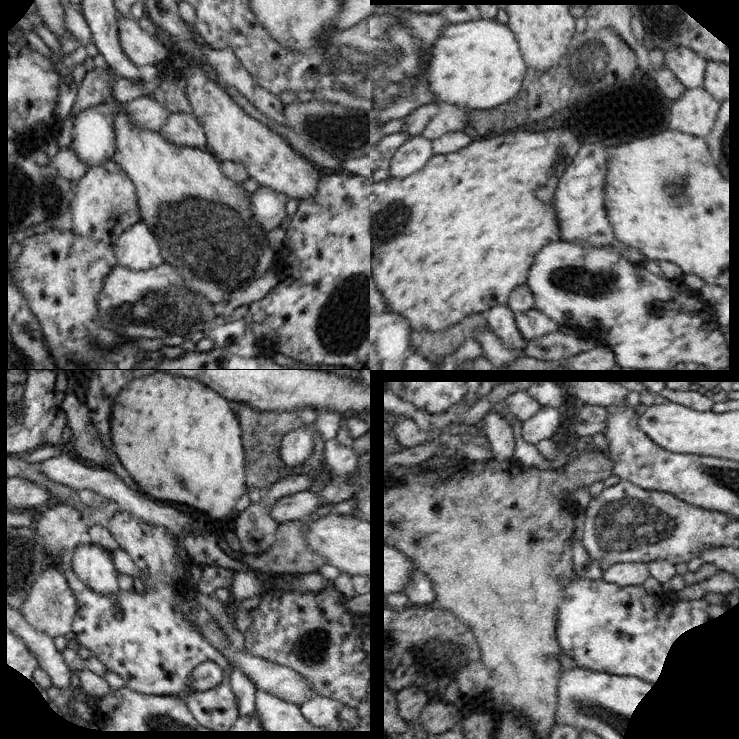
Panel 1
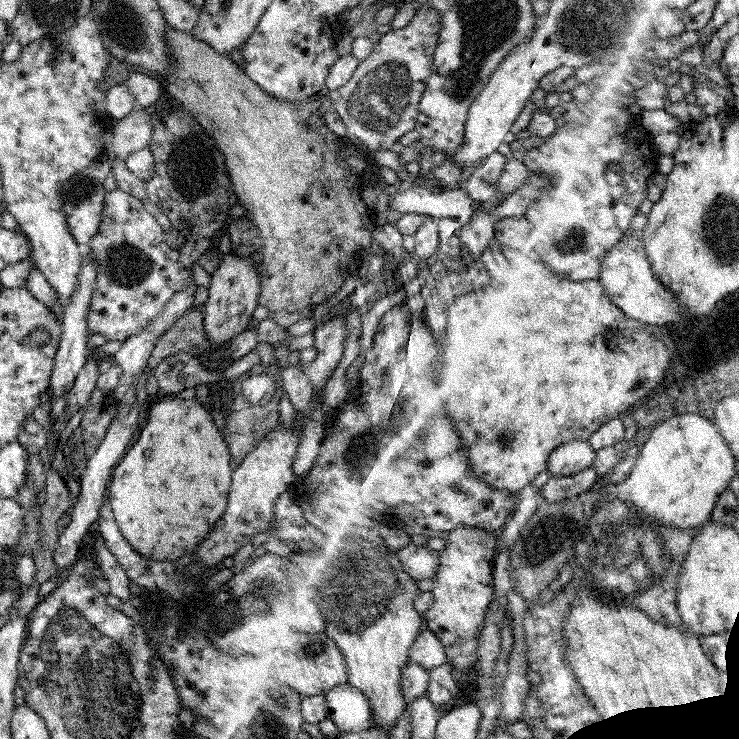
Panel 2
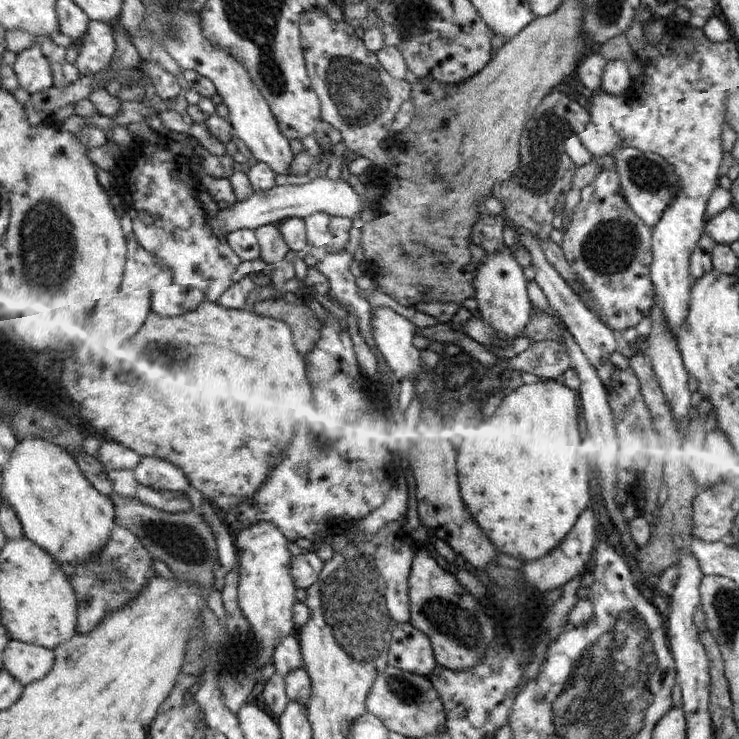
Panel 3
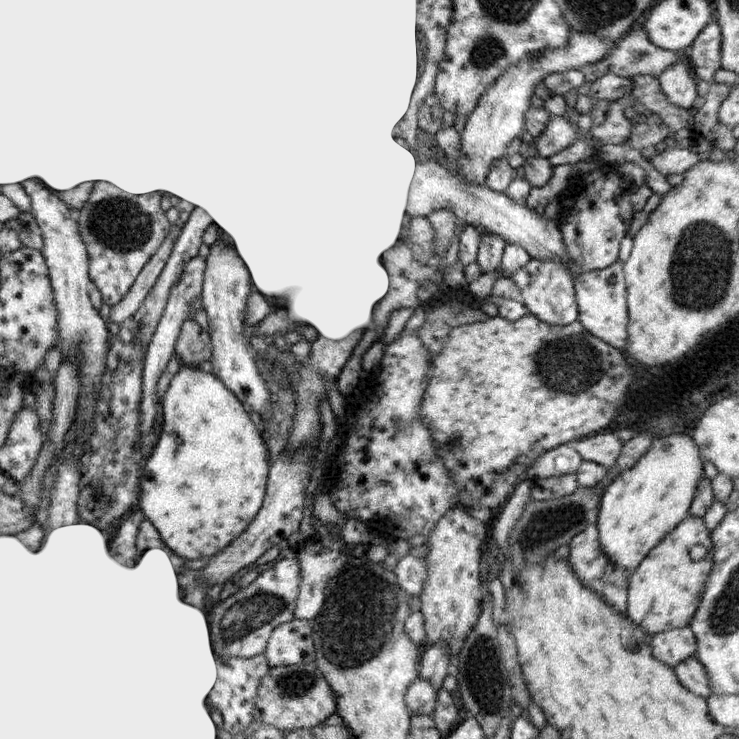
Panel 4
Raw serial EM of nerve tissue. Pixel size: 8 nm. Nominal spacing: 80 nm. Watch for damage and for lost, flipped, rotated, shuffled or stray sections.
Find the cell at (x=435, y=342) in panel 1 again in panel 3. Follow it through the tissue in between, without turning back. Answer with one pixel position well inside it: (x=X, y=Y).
(x=304, y=326)

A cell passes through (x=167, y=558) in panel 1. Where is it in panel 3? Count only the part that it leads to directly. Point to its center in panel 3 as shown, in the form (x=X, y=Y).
(x=715, y=344)

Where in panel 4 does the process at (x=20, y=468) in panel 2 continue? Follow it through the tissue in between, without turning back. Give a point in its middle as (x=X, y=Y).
(x=17, y=459)

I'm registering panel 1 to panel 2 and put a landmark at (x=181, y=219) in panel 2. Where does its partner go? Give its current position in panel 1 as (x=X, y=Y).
(x=390, y=645)

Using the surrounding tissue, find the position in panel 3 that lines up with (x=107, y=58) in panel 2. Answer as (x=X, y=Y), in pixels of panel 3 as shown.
(x=622, y=36)

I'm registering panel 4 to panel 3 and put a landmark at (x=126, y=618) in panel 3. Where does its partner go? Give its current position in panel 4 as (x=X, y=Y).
(x=585, y=615)

